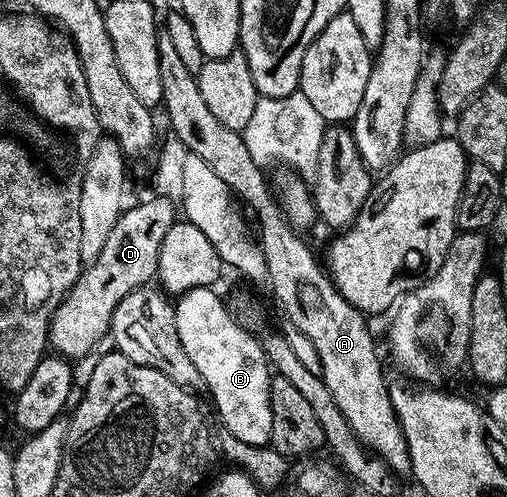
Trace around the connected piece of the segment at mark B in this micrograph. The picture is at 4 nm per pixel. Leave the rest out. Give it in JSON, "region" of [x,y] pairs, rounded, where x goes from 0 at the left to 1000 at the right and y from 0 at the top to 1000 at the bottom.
{"region":[[[391,577],[351,596],[343,612],[349,678],[389,734],[400,779],[424,809],[424,827],[442,851],[446,873],[483,887],[483,895],[525,899],[538,871],[538,823],[531,775],[538,748],[519,708],[519,692],[458,638],[450,612],[432,604],[430,584]]]}

